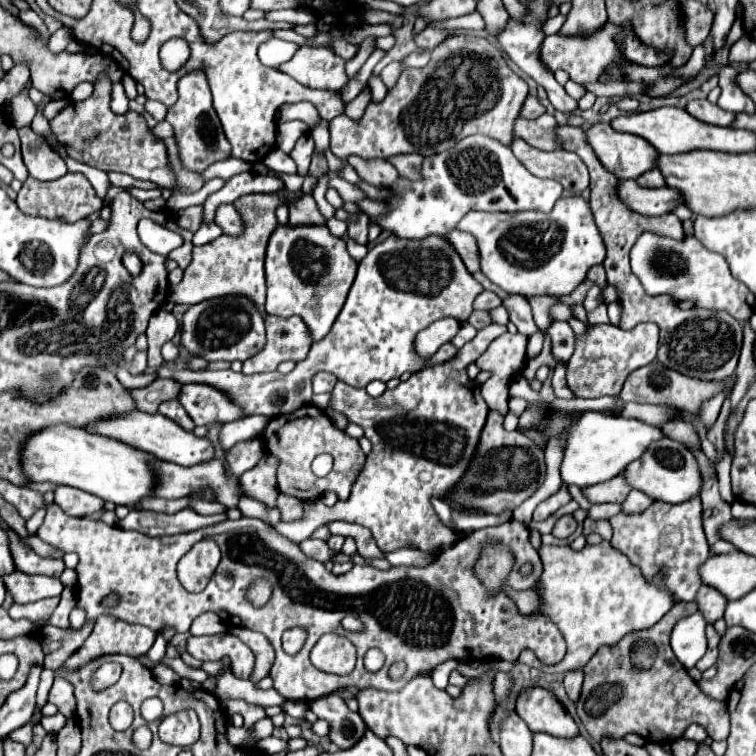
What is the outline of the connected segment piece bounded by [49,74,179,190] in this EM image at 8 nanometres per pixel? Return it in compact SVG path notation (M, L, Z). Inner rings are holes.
M99 74L93 86L95 90L87 100L71 100L53 120L49 120L51 132L57 136L69 158L105 172L123 172L139 180L151 180L161 188L179 188L167 158L167 146L161 138L153 136L145 118L133 110L125 114L111 112L111 80L107 74Z

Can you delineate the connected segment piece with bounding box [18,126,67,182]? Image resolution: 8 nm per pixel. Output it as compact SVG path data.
M30 126L18 129L23 162L35 180L49 182L67 174L67 166L59 154L49 148L45 138L33 132Z

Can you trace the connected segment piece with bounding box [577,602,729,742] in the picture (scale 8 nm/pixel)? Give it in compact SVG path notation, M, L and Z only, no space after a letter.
M679 602L655 626L635 632L635 634L627 634L627 638L623 638L619 644L601 648L587 662L587 666L583 668L585 682L583 682L581 698L577 702L577 714L593 740L623 738L625 734L635 732L635 734L643 736L647 742L673 742L673 740L681 738L681 734L685 732L685 728L689 724L703 726L707 730L707 736L717 742L725 740L729 736L727 706L723 702L713 700L707 694L703 694L703 690L697 686L697 682L687 674L683 664L675 658L671 644L669 644L673 626L681 618L691 616L693 612L695 612L695 602Z

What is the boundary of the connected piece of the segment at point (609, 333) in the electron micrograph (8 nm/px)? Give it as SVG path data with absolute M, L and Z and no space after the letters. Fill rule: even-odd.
M613 324L589 326L585 334L575 336L575 352L567 362L567 386L579 398L617 396L631 370L649 364L657 356L659 330L655 324L639 324L633 330L621 330Z

